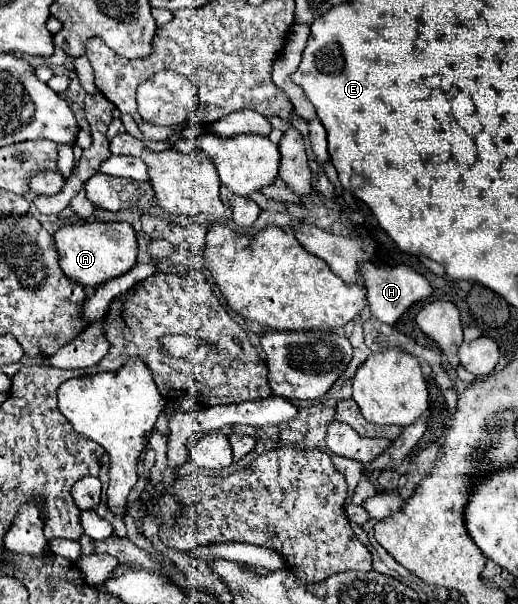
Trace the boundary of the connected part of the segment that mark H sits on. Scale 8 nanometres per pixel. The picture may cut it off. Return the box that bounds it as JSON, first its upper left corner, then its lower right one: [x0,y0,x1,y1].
[360,261,432,325]

